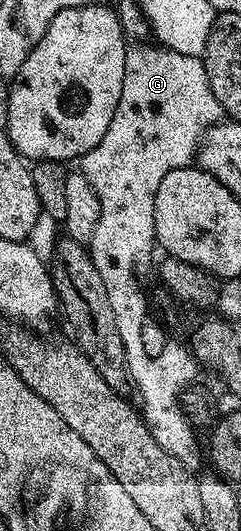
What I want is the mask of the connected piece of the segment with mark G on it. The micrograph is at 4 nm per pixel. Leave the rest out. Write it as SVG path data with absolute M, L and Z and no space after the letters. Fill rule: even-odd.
M133 43L125 50L125 74L123 75L123 95L119 95L119 107L115 107L115 119L107 127L107 132L91 151L80 158L79 169L87 175L91 187L95 187L95 195L99 195L101 214L99 223L93 232L93 238L87 243L91 259L95 263L95 271L99 271L103 279L103 287L107 287L107 299L111 299L111 315L115 315L115 327L119 331L119 339L123 341L123 351L127 355L127 367L132 388L137 389L136 400L145 426L155 435L155 443L183 463L191 471L197 471L201 461L203 465L203 445L197 442L198 430L183 415L181 410L181 393L194 384L192 356L149 357L143 351L143 323L147 320L145 313L145 293L141 290L141 272L152 266L153 249L155 250L155 191L159 191L159 183L165 176L176 169L186 168L196 158L203 138L214 125L222 120L221 104L215 99L215 91L211 91L211 83L207 79L205 63L201 57L179 55L179 51L166 49L160 43Z

